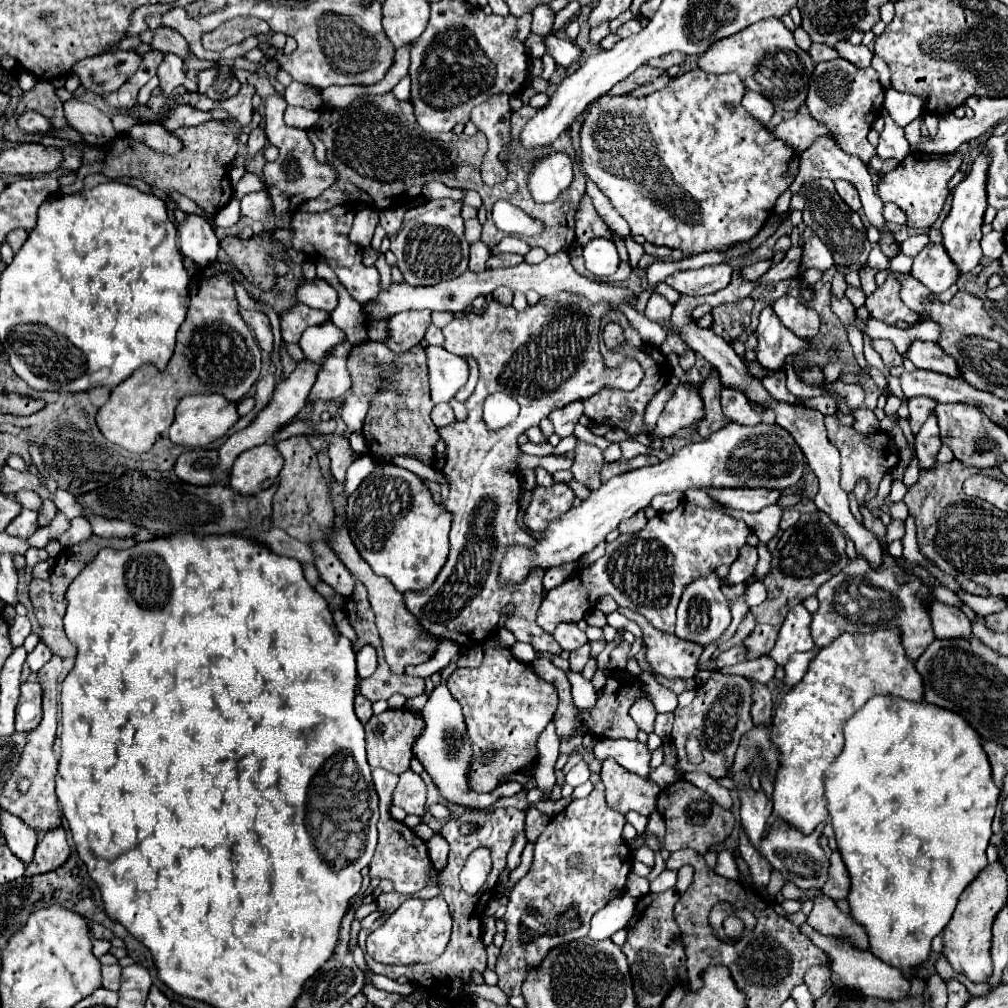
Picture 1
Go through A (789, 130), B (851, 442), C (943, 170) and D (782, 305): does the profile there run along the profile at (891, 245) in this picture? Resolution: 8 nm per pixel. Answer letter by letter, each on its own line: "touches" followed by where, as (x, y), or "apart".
A: touches (815, 140)
B: apart
C: touches (879, 196)
D: apart

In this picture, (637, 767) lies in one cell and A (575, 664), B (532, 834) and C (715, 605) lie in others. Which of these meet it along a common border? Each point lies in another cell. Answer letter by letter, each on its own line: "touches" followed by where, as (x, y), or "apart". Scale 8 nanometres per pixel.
A: apart
B: apart
C: apart

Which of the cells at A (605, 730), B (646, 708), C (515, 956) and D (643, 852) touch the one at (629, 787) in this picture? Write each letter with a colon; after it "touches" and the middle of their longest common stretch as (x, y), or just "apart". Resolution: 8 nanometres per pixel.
A: apart
B: apart
C: touches (606, 801)
D: apart

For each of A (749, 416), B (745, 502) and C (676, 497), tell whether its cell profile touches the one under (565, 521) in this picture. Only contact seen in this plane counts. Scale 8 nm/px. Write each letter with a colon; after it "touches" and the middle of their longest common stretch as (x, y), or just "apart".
A: touches (746, 424)
B: touches (743, 487)
C: touches (667, 492)

